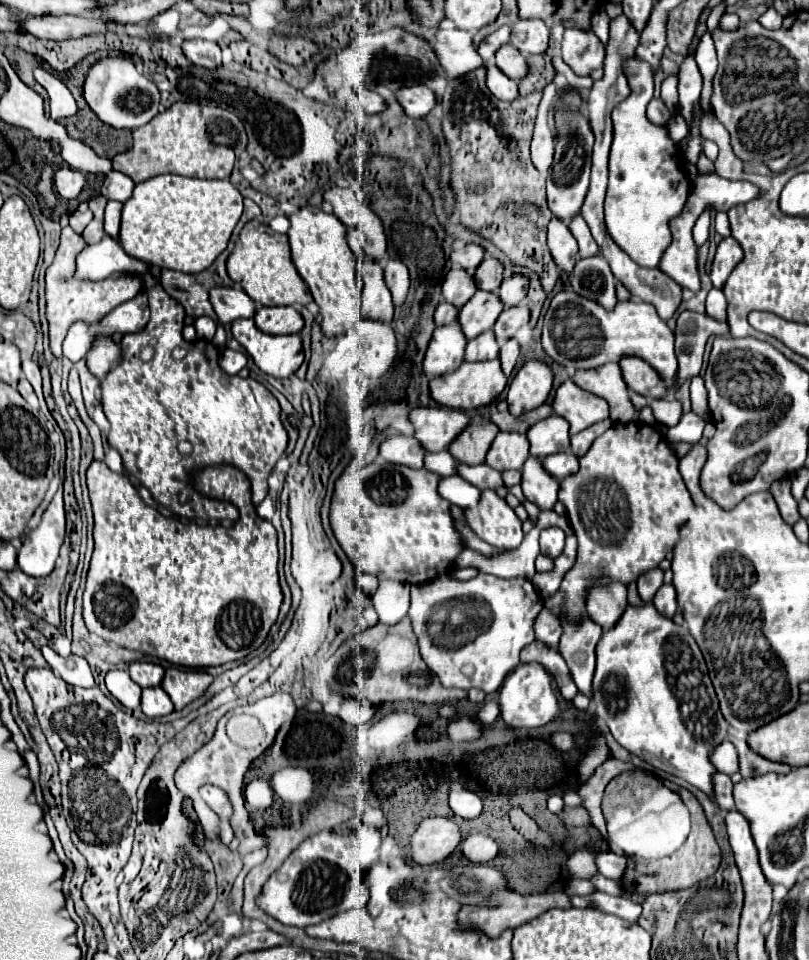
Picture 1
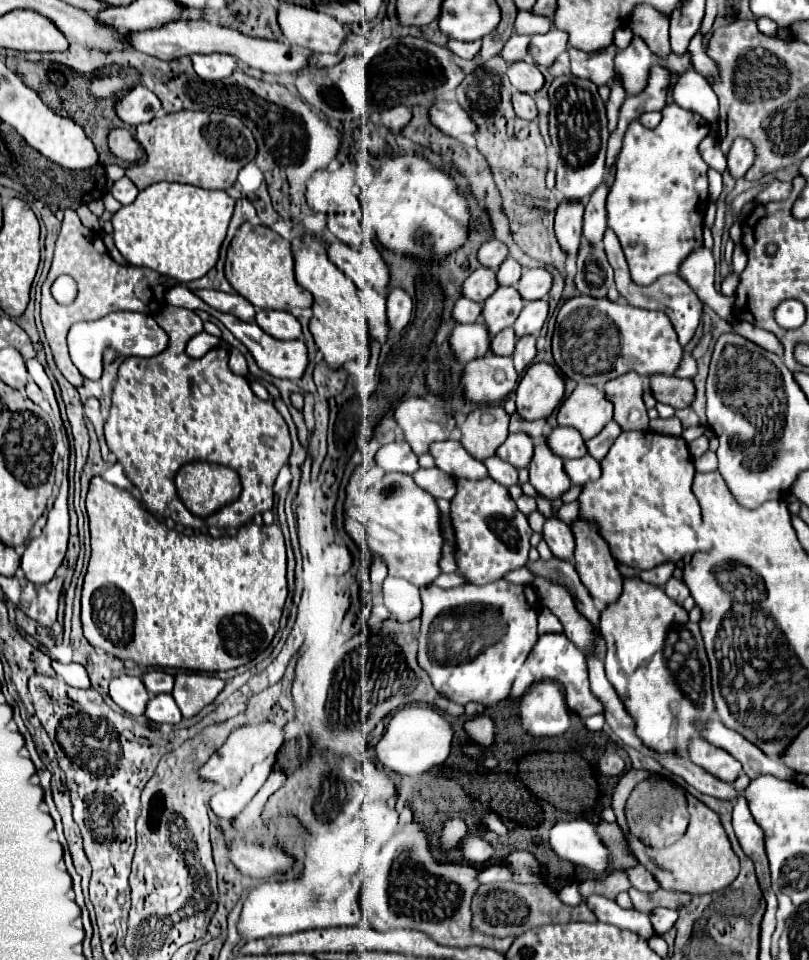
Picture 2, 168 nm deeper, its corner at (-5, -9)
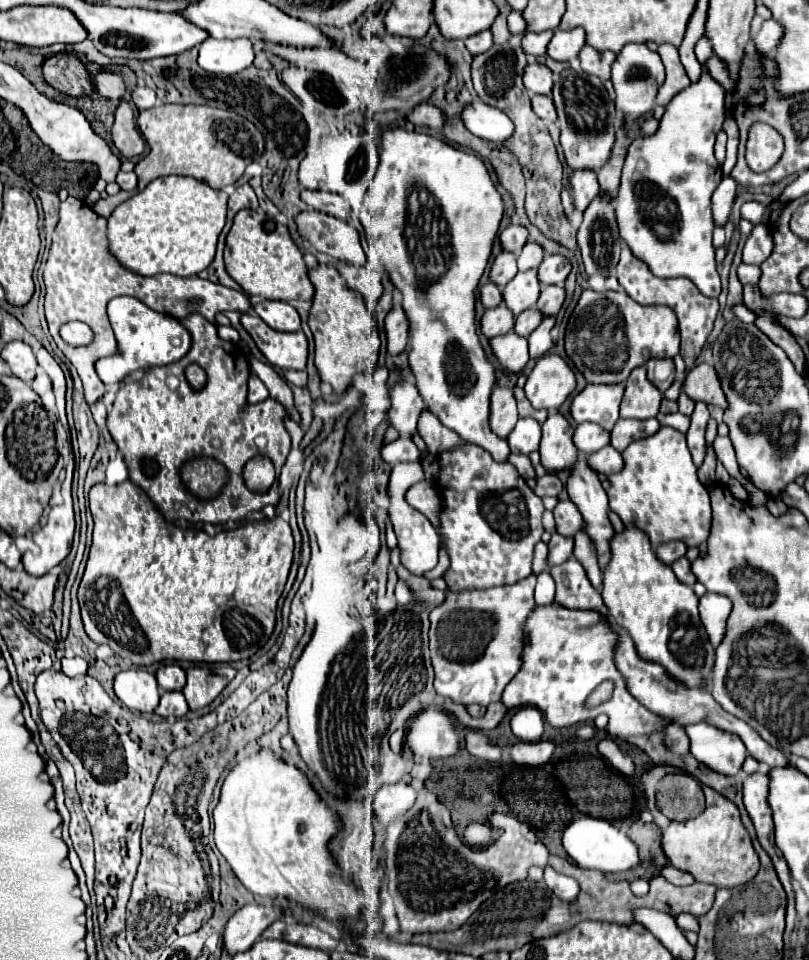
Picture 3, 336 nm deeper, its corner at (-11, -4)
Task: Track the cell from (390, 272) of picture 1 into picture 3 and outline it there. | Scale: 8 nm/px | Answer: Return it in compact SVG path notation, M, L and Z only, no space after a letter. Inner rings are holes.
M394 306L386 316L386 338L388 338L388 352L392 356L402 354L408 344L408 320L402 306Z

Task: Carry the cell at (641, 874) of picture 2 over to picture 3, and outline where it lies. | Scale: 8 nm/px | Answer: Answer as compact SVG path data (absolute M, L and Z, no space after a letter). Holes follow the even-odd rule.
M666 866L666 868L662 870L662 876L664 876L668 882L676 884L676 886L690 886L690 884L696 882L688 872L682 872L682 870L674 868L674 866Z

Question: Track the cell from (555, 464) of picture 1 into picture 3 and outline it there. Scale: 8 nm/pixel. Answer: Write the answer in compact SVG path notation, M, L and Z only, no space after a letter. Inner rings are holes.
M604 446L602 450L590 454L588 462L590 462L590 466L594 470L598 470L600 474L606 474L606 476L616 474L616 472L620 472L624 468L622 454L616 448L612 448L612 446Z

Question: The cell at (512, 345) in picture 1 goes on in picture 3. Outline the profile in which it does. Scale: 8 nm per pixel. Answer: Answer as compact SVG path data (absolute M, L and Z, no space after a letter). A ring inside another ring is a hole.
M546 316L540 326L528 336L528 344L530 344L530 358L540 358L544 356L550 348L552 348L552 338L550 338L550 330L554 328L556 316Z

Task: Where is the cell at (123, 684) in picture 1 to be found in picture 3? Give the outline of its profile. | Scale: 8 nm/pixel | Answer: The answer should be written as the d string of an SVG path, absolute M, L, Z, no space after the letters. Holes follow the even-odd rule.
M142 668L120 672L114 678L114 692L122 704L138 712L154 712L160 700L160 690L154 674Z

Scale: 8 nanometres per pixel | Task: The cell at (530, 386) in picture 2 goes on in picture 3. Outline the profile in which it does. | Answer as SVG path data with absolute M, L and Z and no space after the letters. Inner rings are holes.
M542 356L526 380L526 398L534 408L546 408L554 412L576 388L576 376L572 368L558 356Z

